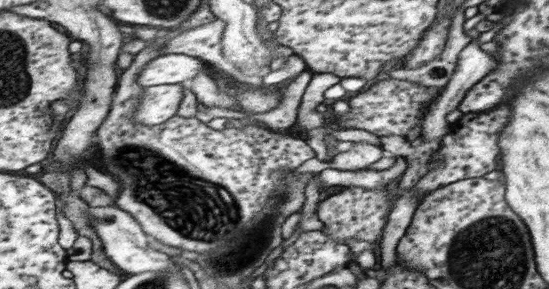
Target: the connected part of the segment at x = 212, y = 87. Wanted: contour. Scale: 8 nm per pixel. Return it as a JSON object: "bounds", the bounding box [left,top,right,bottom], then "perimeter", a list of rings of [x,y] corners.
{"bounds":[187,72,240,110],"perimeter":[[[200,72],[187,85],[196,94],[201,105],[239,110],[240,104],[238,103],[237,96],[233,98],[231,94],[219,90],[217,82],[211,76],[205,74],[205,72]]]}

